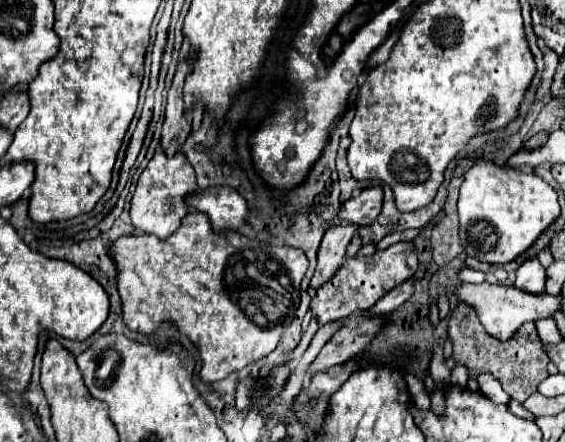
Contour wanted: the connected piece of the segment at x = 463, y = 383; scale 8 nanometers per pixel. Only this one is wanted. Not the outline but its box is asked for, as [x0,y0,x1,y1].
[451,364,469,389]

